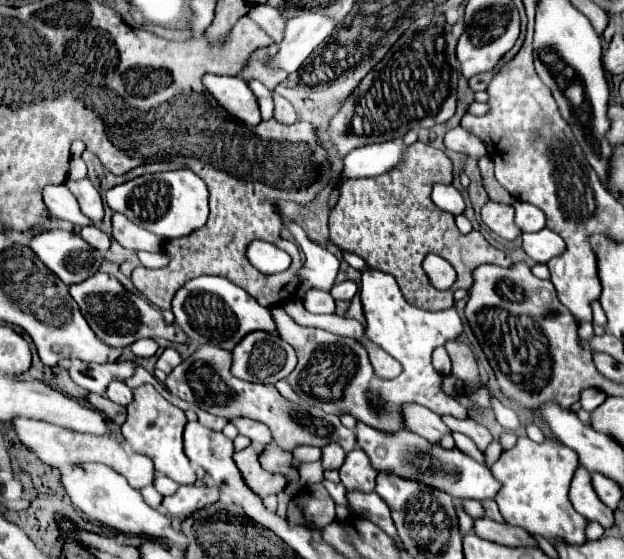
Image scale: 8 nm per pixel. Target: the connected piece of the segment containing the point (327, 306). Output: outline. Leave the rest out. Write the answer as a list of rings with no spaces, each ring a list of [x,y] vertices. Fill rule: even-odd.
[[[309,289],[305,295],[305,308],[313,314],[335,313],[335,300],[330,292]]]

